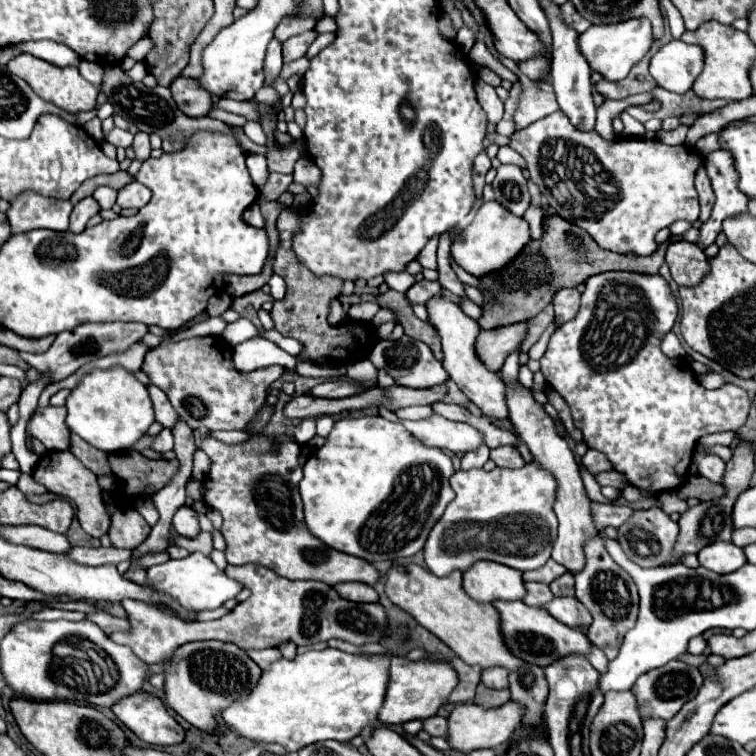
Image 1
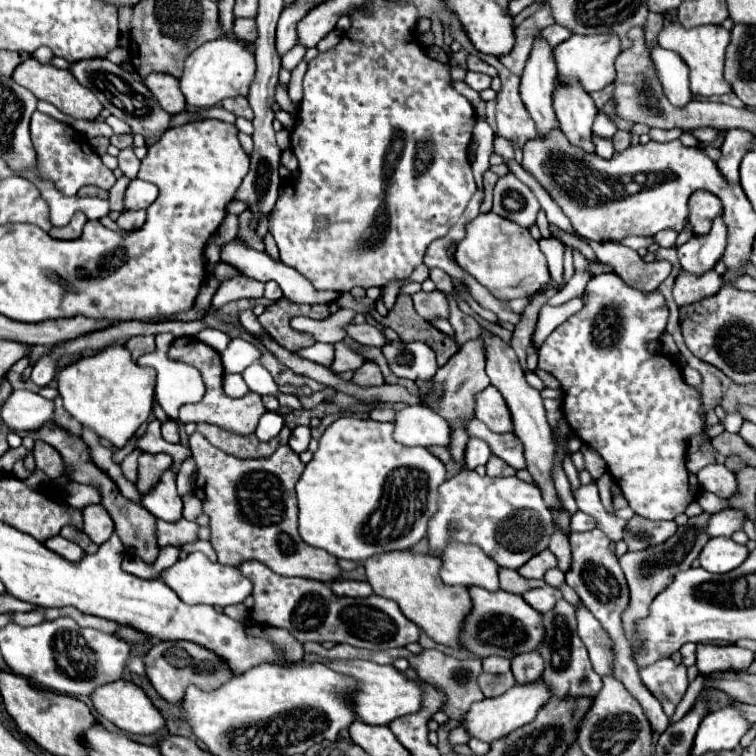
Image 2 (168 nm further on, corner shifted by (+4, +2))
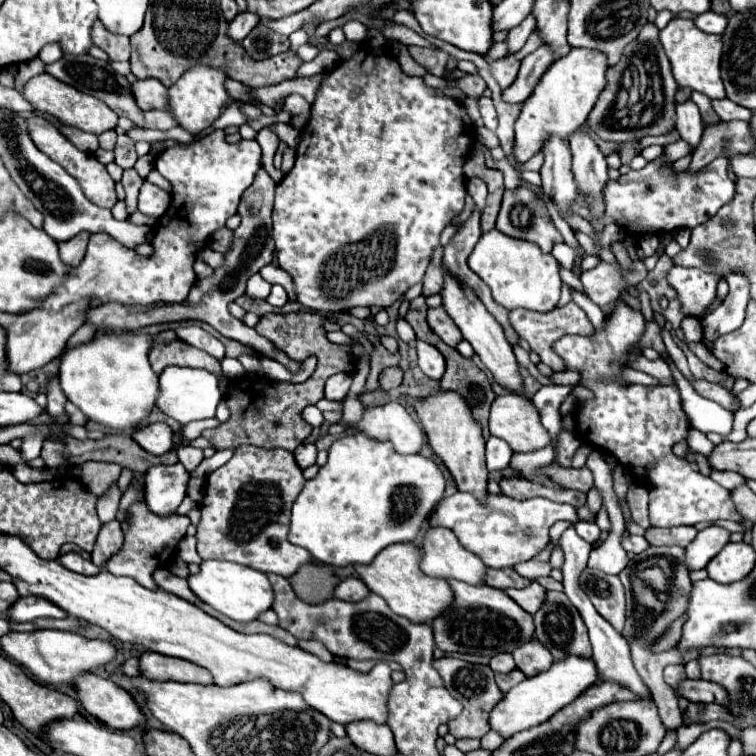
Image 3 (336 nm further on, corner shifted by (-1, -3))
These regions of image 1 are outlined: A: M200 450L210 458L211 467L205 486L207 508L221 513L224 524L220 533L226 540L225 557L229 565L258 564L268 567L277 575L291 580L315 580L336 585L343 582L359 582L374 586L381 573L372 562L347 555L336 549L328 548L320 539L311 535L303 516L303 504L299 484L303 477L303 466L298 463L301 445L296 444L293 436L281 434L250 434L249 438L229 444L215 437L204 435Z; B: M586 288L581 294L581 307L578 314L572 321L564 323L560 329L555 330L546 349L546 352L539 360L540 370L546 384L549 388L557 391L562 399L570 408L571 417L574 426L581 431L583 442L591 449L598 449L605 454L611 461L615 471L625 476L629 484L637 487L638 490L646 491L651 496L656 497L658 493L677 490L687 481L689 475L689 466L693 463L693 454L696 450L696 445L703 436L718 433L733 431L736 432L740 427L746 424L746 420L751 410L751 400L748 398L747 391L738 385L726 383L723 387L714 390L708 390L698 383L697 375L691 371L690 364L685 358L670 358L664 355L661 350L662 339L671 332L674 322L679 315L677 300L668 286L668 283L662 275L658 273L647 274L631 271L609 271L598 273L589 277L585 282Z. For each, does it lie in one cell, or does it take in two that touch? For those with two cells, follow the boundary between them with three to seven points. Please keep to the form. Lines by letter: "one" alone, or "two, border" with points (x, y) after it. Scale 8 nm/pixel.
A: one
B: one

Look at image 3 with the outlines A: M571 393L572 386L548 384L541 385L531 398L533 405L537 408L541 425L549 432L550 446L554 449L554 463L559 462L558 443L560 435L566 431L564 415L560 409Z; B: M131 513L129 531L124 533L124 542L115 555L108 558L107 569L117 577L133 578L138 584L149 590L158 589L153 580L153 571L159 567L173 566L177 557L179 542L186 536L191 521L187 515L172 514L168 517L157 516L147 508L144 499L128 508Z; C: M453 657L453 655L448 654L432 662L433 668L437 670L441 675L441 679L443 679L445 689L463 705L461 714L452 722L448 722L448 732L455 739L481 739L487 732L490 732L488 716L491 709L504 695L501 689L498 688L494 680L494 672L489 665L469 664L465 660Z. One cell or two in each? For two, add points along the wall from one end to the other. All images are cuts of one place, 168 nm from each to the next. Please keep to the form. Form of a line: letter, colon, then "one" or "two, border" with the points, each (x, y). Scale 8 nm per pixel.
A: one
B: one
C: one

